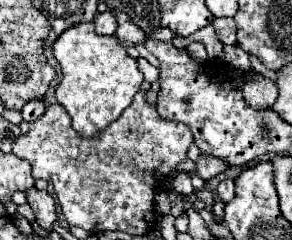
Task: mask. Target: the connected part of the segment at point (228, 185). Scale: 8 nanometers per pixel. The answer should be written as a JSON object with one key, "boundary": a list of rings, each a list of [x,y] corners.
{"boundary":[[[227,178],[219,184],[217,198],[223,202],[229,202],[229,200],[233,200],[233,196],[235,196],[235,182],[233,182],[233,178]]]}

